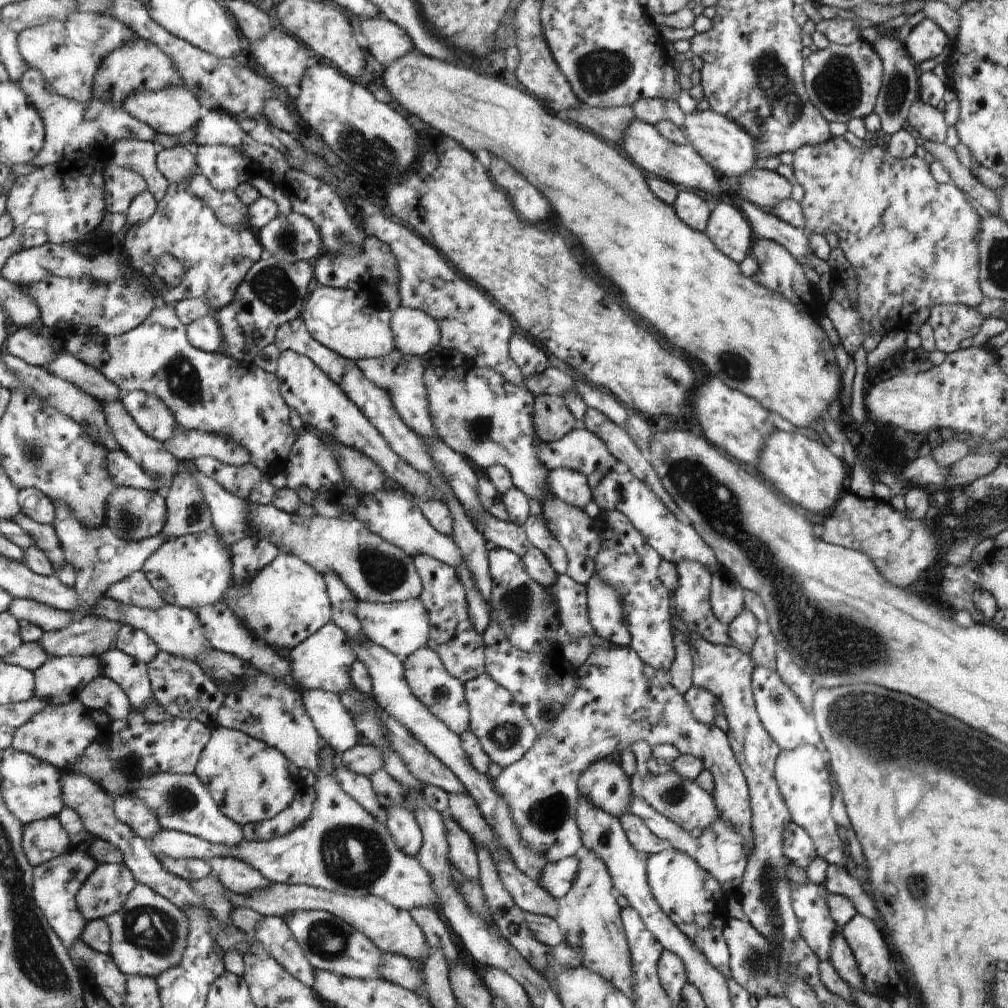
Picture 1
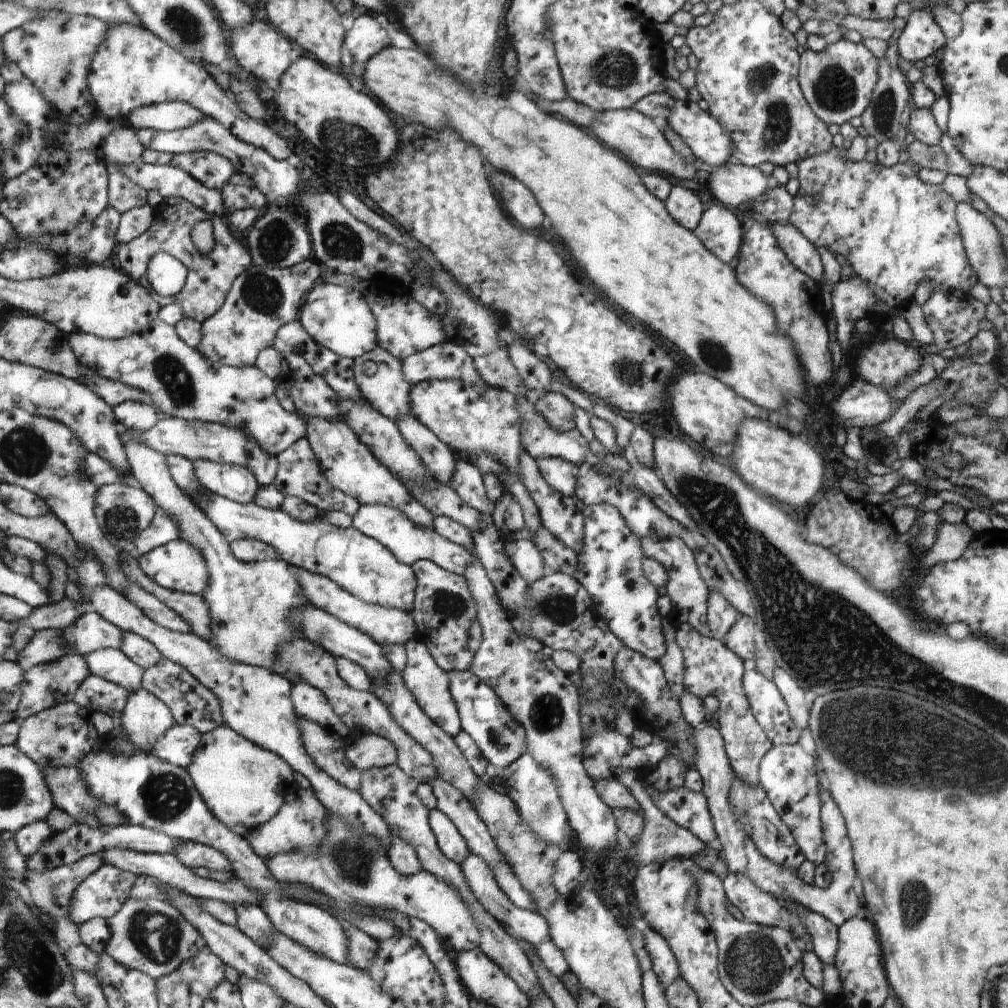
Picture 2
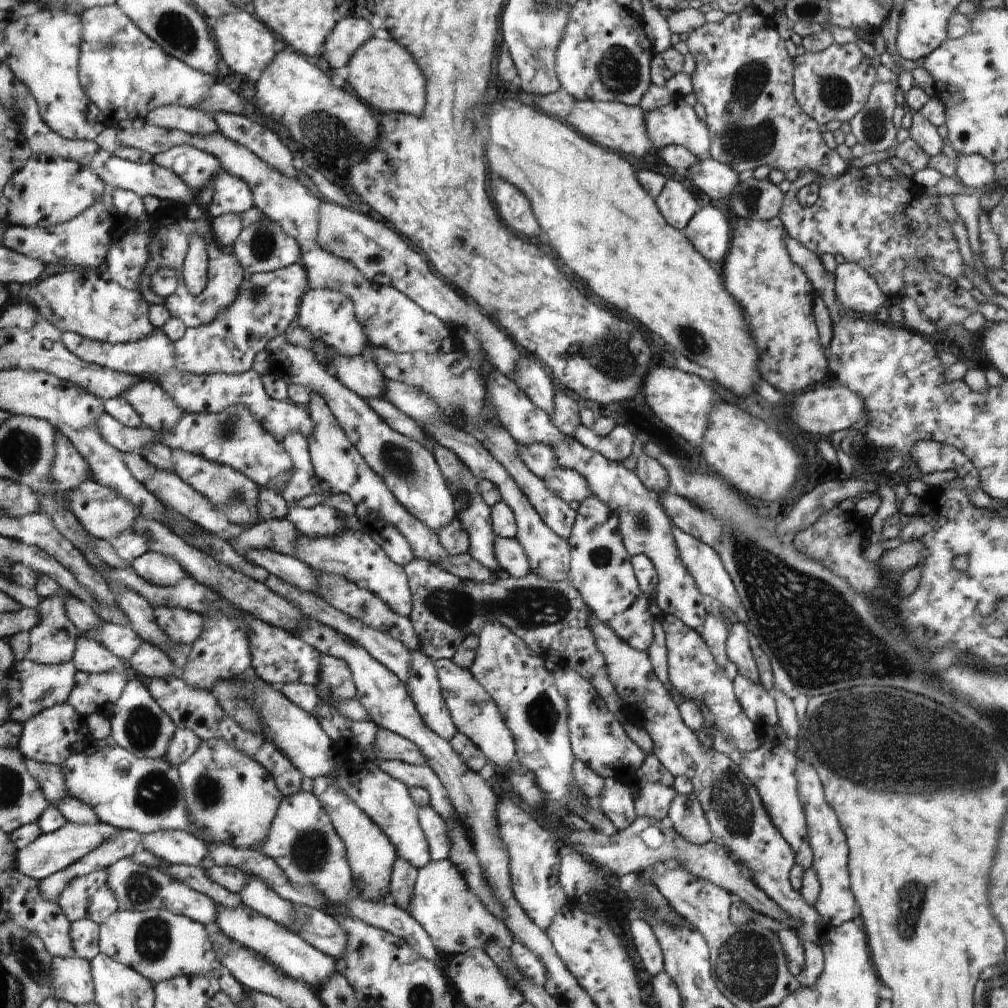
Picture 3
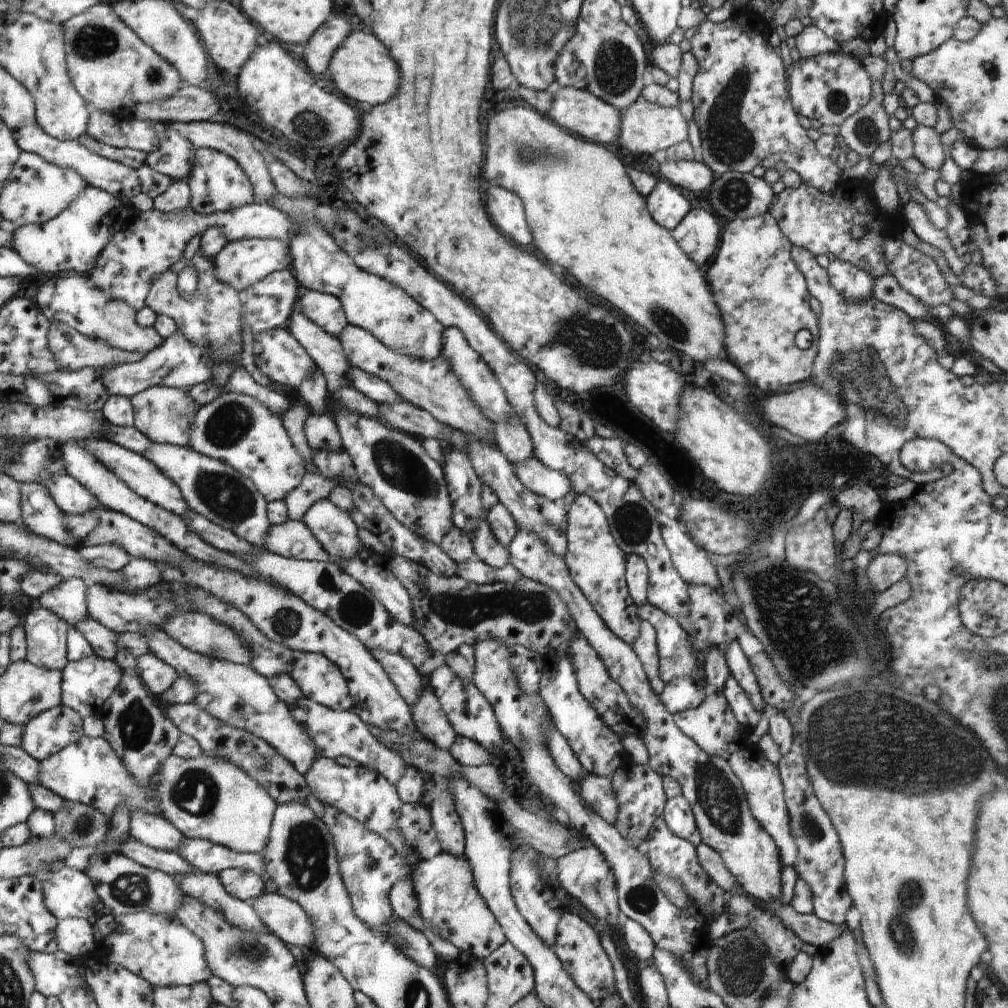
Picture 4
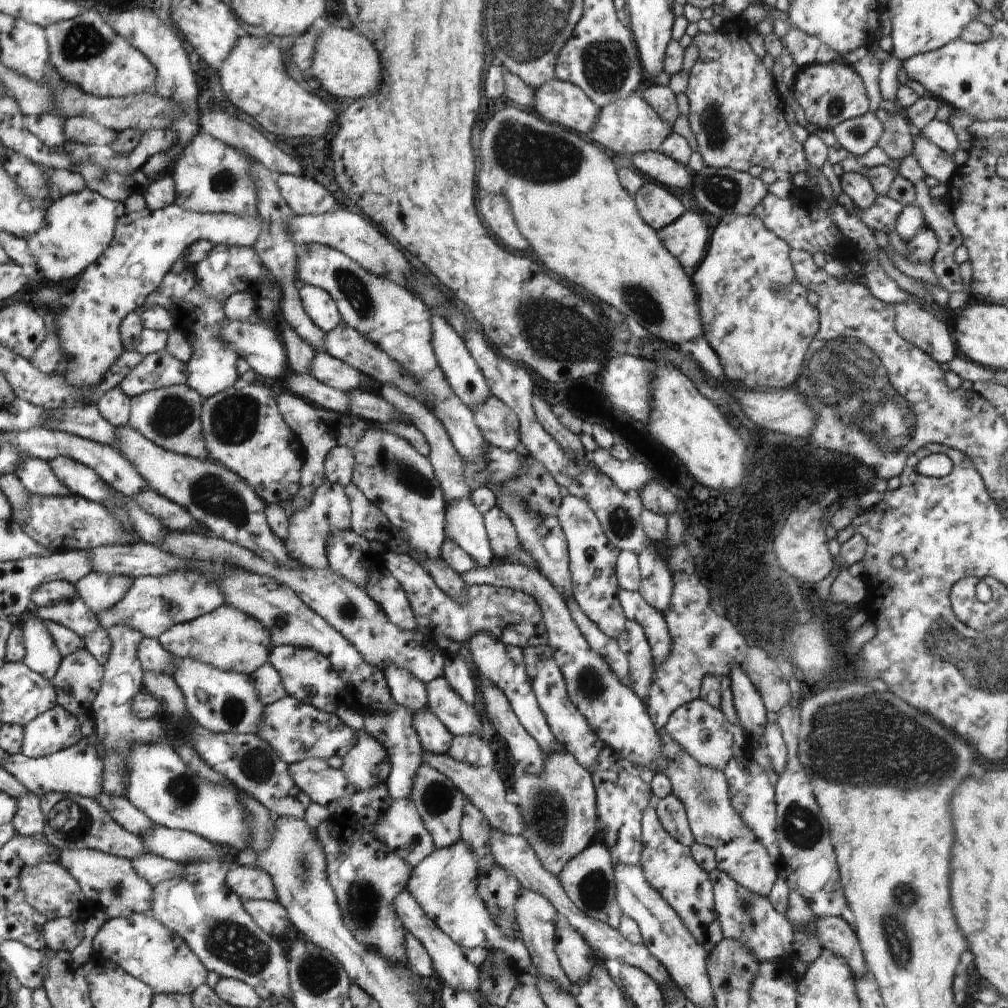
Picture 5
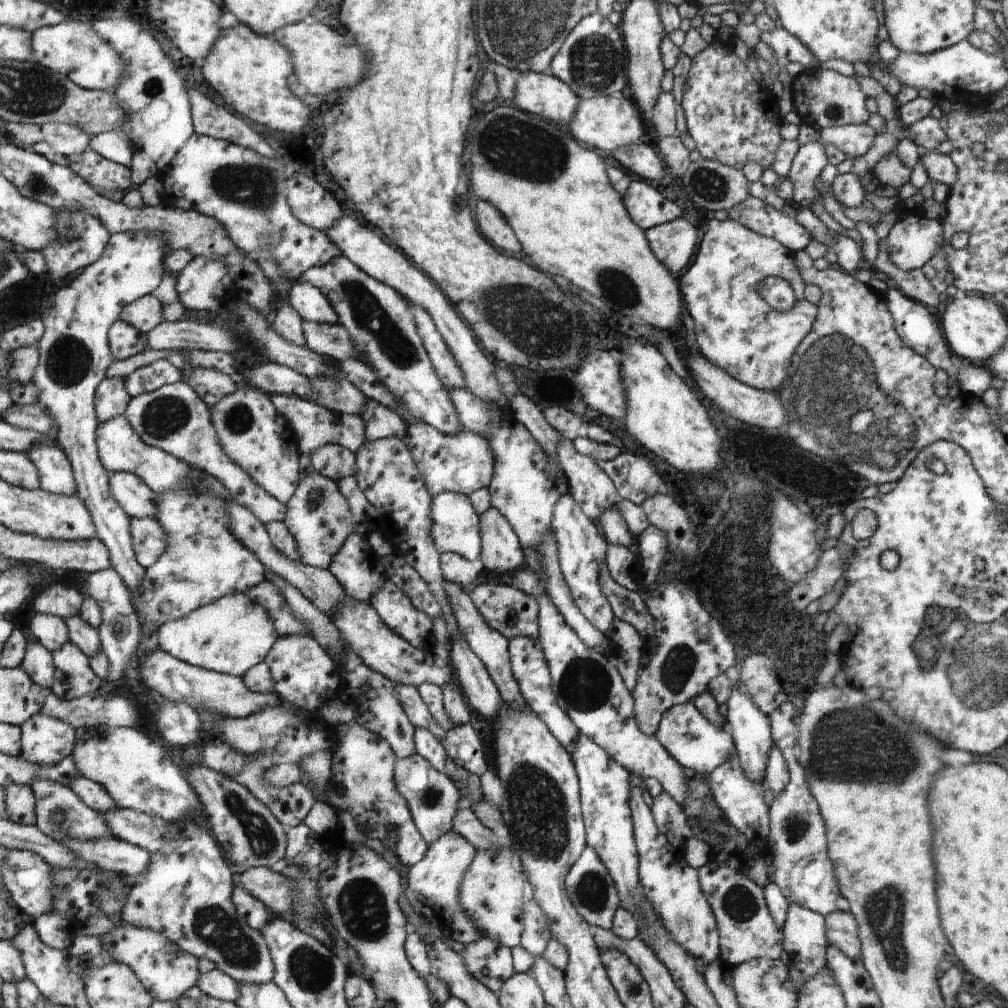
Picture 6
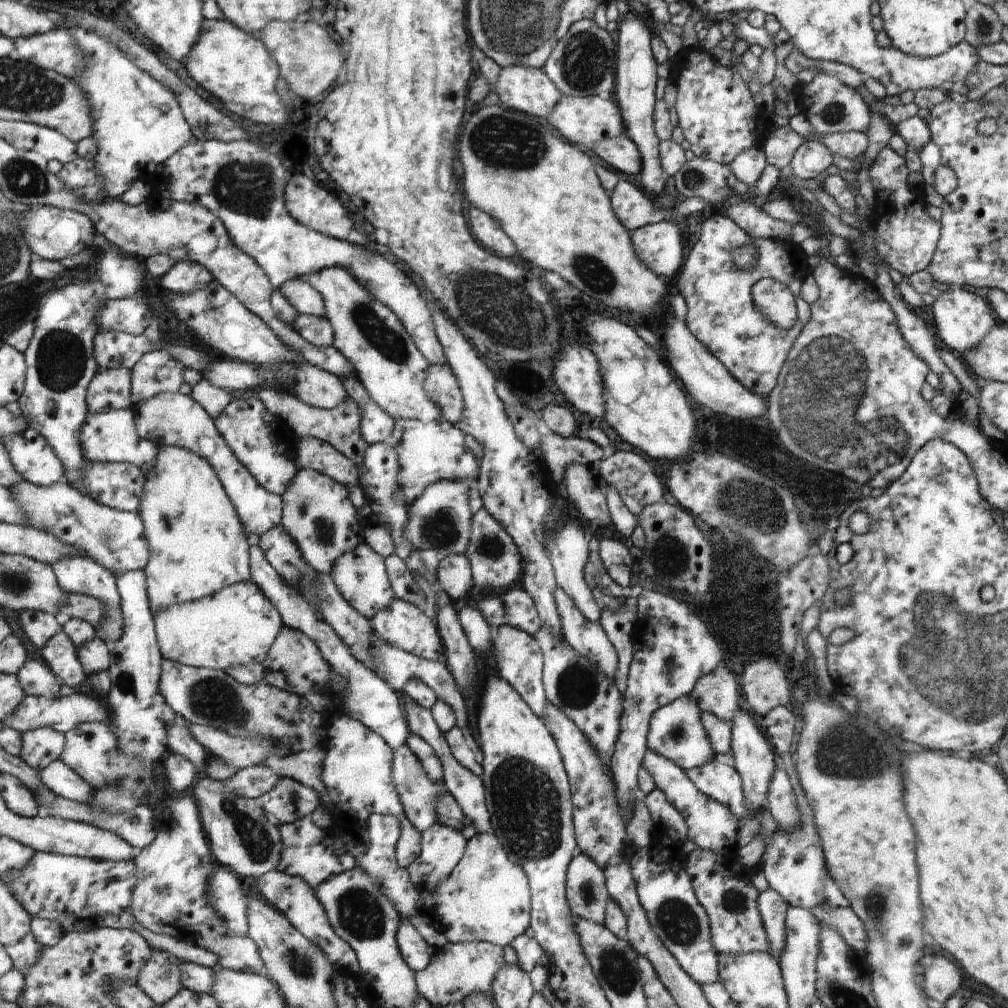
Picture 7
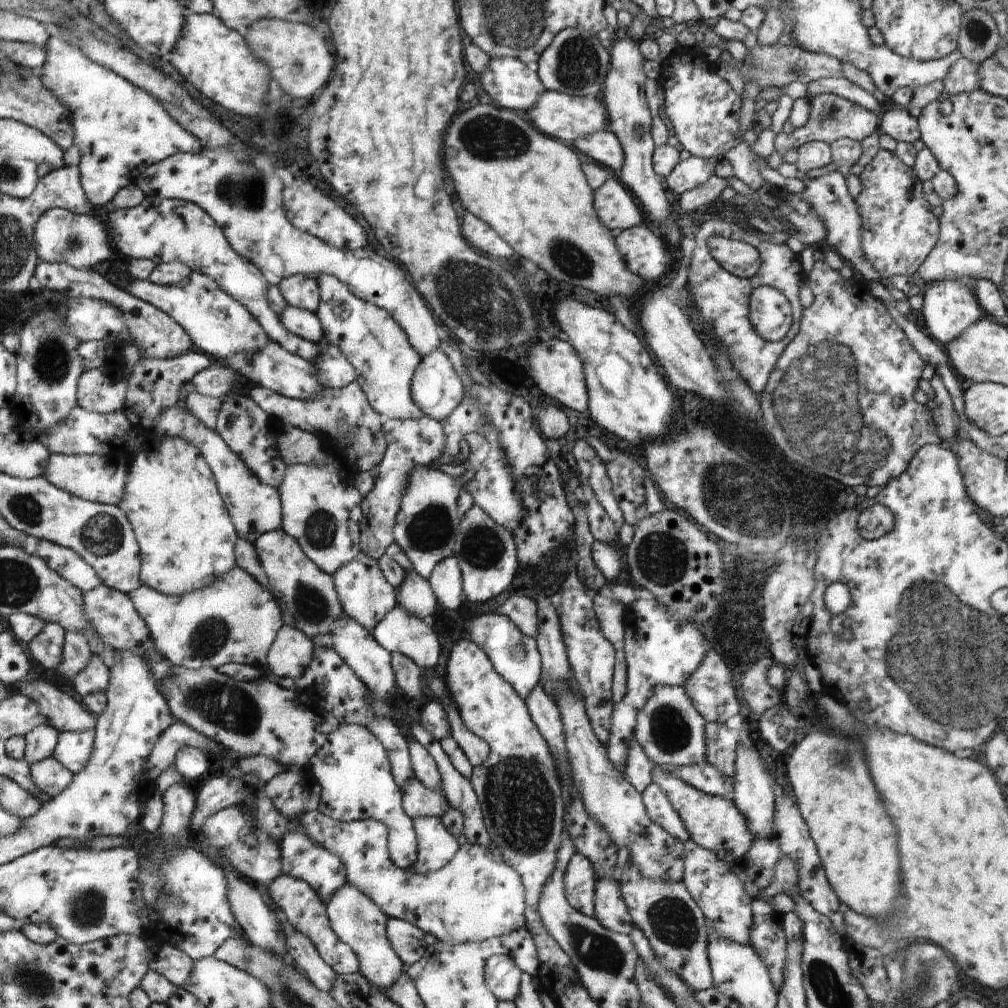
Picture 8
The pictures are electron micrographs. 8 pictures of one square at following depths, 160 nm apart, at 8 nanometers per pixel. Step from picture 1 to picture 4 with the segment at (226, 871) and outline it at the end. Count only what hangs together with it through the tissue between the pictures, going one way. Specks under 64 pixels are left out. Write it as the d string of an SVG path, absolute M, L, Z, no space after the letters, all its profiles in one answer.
M140 810L139 813L129 814L129 818L130 835L154 850L177 853L182 846L180 842L186 838L178 828L174 828L168 820L156 814L146 814Z

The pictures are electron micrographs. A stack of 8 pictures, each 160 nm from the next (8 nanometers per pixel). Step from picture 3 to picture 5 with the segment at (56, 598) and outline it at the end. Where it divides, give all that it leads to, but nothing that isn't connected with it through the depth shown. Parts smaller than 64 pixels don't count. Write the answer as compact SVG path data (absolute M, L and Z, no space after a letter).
M39 617L28 618L23 627L24 642L27 643L27 657L23 663L44 679L51 681L63 656L43 622Z

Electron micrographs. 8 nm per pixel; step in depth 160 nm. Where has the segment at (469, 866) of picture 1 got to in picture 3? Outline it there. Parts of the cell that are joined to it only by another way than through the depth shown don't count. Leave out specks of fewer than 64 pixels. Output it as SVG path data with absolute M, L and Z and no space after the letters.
M428 805L418 807L418 820L420 820L420 828L428 840L432 861L448 860L451 857L453 843L449 827L442 816Z

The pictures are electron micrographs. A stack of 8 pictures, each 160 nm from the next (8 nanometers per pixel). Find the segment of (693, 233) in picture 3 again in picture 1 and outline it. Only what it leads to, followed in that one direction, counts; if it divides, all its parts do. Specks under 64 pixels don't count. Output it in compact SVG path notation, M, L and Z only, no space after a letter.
M730 198L720 199L709 216L704 232L712 244L722 254L734 259L736 264L751 255L751 246L755 239L753 230L746 216Z

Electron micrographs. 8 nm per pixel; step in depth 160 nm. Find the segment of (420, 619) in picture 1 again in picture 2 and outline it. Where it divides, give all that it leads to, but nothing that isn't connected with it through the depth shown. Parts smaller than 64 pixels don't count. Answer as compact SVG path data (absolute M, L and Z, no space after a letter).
M292 567L296 580L302 588L302 592L308 596L306 600L312 602L313 607L319 610L327 611L329 614L335 615L336 618L347 623L348 626L355 627L357 630L363 631L364 634L370 635L376 643L399 643L405 645L410 640L416 638L416 622L408 611L397 610L390 606L380 606L380 604L366 603L364 600L353 596L335 584L332 580L313 574L304 570L304 568Z

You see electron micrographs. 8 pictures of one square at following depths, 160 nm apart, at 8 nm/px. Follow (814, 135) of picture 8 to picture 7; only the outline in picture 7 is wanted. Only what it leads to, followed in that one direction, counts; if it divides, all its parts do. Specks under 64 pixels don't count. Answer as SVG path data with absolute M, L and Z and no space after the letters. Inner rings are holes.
M816 73L808 85L796 84L790 92L795 96L800 112L808 119L811 130L816 135L822 137L828 133L868 132L873 120L869 106L858 91L847 87L843 82L840 82L839 78ZM789 124L784 130L774 131L762 146L767 164L774 165L779 170L788 166L796 150L806 141L808 140L794 132Z

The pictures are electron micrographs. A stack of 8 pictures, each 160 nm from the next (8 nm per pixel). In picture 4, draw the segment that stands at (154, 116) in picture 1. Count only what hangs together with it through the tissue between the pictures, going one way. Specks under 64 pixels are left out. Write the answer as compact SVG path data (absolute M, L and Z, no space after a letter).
M209 121L172 122L169 124L174 124L177 132L190 140L195 147L210 148L230 155L246 172L247 178L251 180L254 188L255 203L267 203L276 194L277 189L272 182L272 178L270 178L270 172L268 172L261 150L255 147L255 143L252 142L252 136L248 132L230 126L227 123L212 123Z

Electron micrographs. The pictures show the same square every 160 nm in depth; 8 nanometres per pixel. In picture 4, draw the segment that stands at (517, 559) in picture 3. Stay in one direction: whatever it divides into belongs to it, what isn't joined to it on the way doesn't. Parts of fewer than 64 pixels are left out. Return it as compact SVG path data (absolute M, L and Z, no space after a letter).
M484 519L476 530L469 534L475 558L482 560L492 568L504 568L510 562L510 550L508 546L502 546L489 529L488 522Z

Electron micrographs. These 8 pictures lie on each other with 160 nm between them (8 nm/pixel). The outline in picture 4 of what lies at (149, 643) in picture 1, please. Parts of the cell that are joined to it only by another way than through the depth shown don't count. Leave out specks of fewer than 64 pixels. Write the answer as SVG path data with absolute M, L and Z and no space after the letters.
M152 652L136 658L136 670L140 679L154 697L167 693L178 680L178 672L174 667L163 662Z

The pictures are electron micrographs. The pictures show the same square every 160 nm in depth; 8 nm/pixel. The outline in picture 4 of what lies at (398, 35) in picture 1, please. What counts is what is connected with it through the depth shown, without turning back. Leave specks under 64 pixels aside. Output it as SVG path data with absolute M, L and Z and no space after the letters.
M332 14L327 24L321 27L315 36L304 47L303 62L308 62L312 74L327 77L335 52L342 46L342 42L352 34L352 25Z

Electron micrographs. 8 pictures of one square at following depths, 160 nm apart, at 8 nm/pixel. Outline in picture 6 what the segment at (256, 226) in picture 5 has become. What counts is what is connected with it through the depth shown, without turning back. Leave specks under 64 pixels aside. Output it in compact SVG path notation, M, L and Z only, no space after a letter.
M130 230L129 232L120 232L110 235L109 242L104 250L104 253L102 256L100 256L100 259L96 260L96 262L93 264L90 264L90 266L87 268L84 268L84 270L82 270L82 274L80 274L80 276L78 276L74 282L70 282L70 286L66 286L66 292L64 292L64 290L58 290L58 294L54 296L54 306L52 306L50 314L43 319L44 327L46 329L44 330L42 340L37 346L38 350L40 350L39 368L35 372L35 377L31 379L31 382L34 382L34 386L38 386L38 388L36 388L36 390L38 390L38 398L36 398L35 406L40 406L40 408L50 410L50 414L54 416L54 418L52 418L52 420L54 420L54 428L52 428L50 435L53 435L54 438L56 438L54 442L58 447L61 448L64 454L68 456L70 464L72 464L72 470L74 470L74 480L76 480L76 495L87 504L88 511L91 512L92 522L94 522L97 527L97 536L107 544L108 551L111 552L111 560L113 563L112 569L116 570L116 572L120 574L120 578L124 580L124 584L128 586L130 593L134 592L136 588L140 588L140 586L142 586L142 582L146 577L147 570L140 566L140 564L138 564L138 560L136 560L136 554L134 554L134 544L132 544L132 536L130 536L131 516L124 511L124 508L120 506L118 502L116 502L115 496L111 494L110 474L107 473L107 470L103 466L103 462L99 456L97 432L99 430L100 423L98 422L98 416L95 412L95 402L96 395L98 394L98 388L102 382L106 380L107 370L114 364L115 360L115 356L111 350L111 327L120 320L123 310L126 309L127 306L134 304L136 301L139 301L140 298L146 295L150 295L150 292L152 292L152 290L158 286L158 284L160 284L162 274L164 274L164 268L166 268L165 259L167 258L167 254L169 252L170 248L168 248L167 239L164 238L164 234L160 234L160 232L132 232L132 230Z

